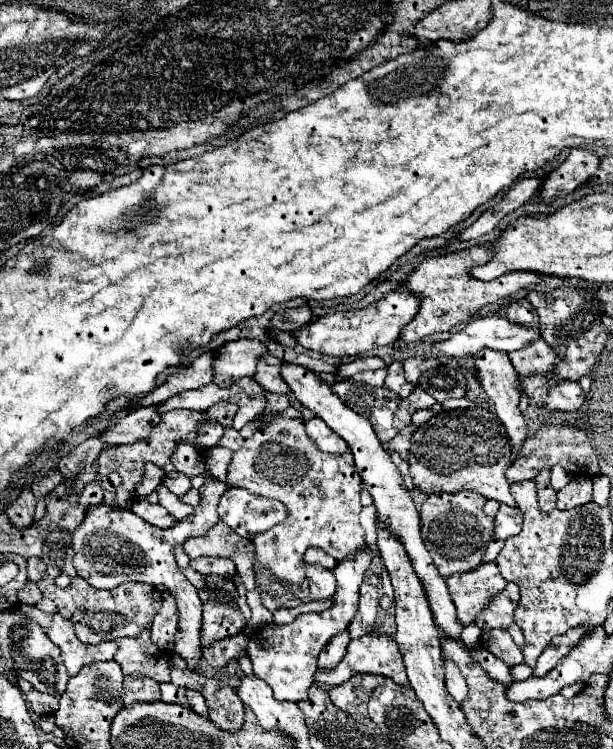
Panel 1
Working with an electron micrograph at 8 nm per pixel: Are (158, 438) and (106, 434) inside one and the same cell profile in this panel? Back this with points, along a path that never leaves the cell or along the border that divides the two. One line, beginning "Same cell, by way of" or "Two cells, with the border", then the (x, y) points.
Two cells, with the border (106, 446), (111, 448), (112, 446), (136, 443), (146, 439), (149, 437), (153, 427), (159, 424), (161, 420), (160, 414)

